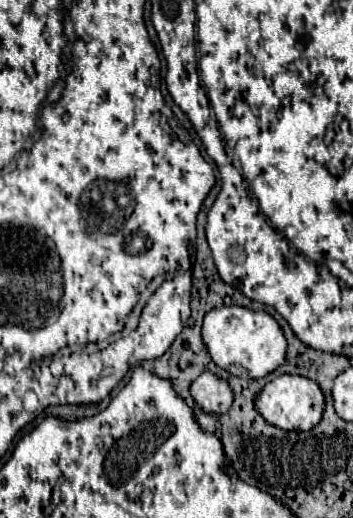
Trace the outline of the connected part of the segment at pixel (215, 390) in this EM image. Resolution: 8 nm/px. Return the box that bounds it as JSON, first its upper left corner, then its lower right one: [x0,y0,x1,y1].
[191,371,233,413]

